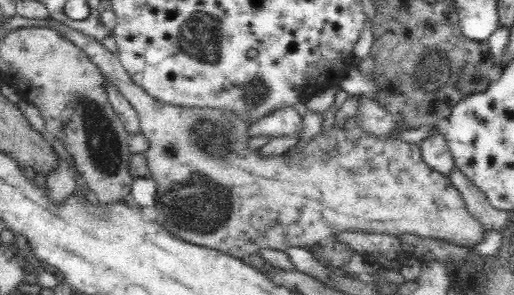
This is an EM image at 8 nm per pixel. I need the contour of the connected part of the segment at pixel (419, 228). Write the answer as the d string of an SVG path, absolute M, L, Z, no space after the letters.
M48 18L48 25L50 28L55 29L62 35L71 39L78 47L83 49L83 52L90 58L90 62L94 63L100 72L105 76L106 80L112 81L112 84L120 90L122 96L134 107L134 110L138 114L139 125L141 133L149 142L149 148L144 151L144 155L147 161L147 166L151 173L151 177L156 182L156 200L155 208L157 210L157 221L162 224L172 235L182 238L184 241L216 249L222 254L230 254L242 259L244 256L259 254L258 251L264 248L272 248L280 251L286 251L289 247L310 247L316 243L324 243L328 239L333 239L335 233L341 231L352 232L370 232L377 234L390 234L390 235L404 235L412 234L420 236L422 238L434 238L444 240L446 242L454 242L460 246L474 247L480 243L484 237L485 229L483 223L480 223L466 208L464 199L460 194L460 191L452 185L451 179L448 175L442 175L439 171L432 169L421 156L421 146L418 144L412 144L400 140L397 133L389 134L386 138L380 138L380 136L372 136L372 134L366 134L358 124L356 124L355 115L341 127L330 129L329 133L322 133L312 138L307 145L304 146L302 151L288 150L286 153L279 156L269 157L258 156L258 151L252 153L248 150L248 145L251 140L248 133L252 127L252 122L244 122L240 119L239 115L236 115L232 110L220 110L216 108L184 108L182 106L176 106L172 104L164 104L156 98L148 96L148 93L140 85L136 85L135 81L130 78L127 70L122 66L122 62L119 61L118 54L110 52L103 42L98 42L94 37L86 36L82 32L71 28L64 22L58 22Z

